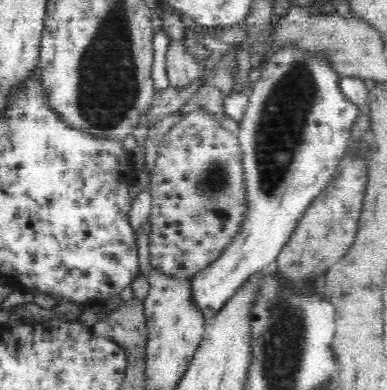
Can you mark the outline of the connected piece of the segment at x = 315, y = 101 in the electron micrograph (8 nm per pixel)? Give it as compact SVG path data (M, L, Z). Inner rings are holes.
M287 47L283 50L278 49L278 53L273 55L269 61L262 66L258 66L252 81L252 95L249 96L249 103L246 107L246 111L239 122L238 132L238 147L239 151L242 151L243 159L243 187L247 192L247 212L246 218L244 218L242 228L239 233L231 239L230 245L226 245L226 249L223 249L223 253L219 255L219 259L207 266L202 272L192 278L192 292L193 302L199 307L201 312L206 317L206 320L210 317L214 317L224 304L244 285L250 276L253 276L256 272L261 272L278 258L278 255L282 252L282 248L286 245L286 242L292 236L294 230L298 225L298 221L302 219L302 215L306 212L306 209L310 207L310 203L314 201L314 198L318 197L318 194L322 193L326 189L326 186L332 181L334 175L337 173L337 167L344 157L344 151L347 151L346 146L350 141L350 127L354 123L356 117L362 112L362 108L358 105L354 105L353 102L348 101L345 98L345 94L340 90L340 77L328 64L328 60L323 56L316 56L316 54L308 54L298 48Z

